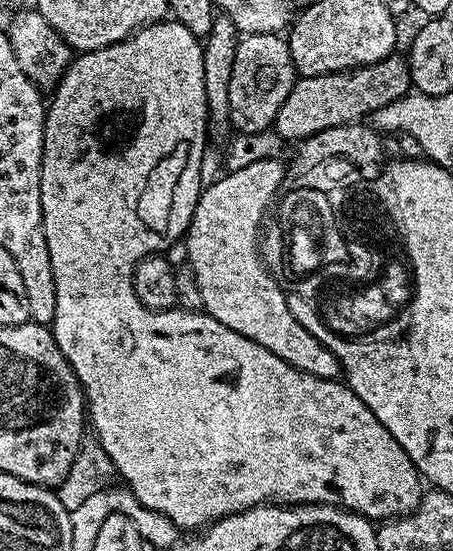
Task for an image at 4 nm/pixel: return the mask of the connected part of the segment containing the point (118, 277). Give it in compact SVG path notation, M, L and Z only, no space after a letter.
M169 17L149 23L128 35L122 43L78 54L62 73L51 98L45 113L41 162L41 227L51 253L51 273L55 273L55 317L51 330L63 357L67 357L85 392L88 426L92 434L93 431L97 434L94 435L96 442L114 463L116 474L125 478L122 479L124 486L129 487L141 505L165 514L182 532L189 531L185 533L204 529L228 515L266 505L323 503L327 507L344 507L346 511L364 515L370 521L388 521L399 515L410 515L421 503L423 480L417 474L411 457L407 457L403 445L387 433L379 417L375 417L375 413L371 413L371 409L367 409L367 405L363 405L363 401L359 401L357 394L344 382L303 373L287 365L283 357L275 357L275 353L263 349L263 345L255 345L255 341L235 333L235 329L227 329L227 325L201 311L152 311L141 304L139 297L135 297L135 263L132 258L129 260L129 227L188 228L197 198L203 190L201 162L207 150L207 112L202 40L193 35L191 29Z

